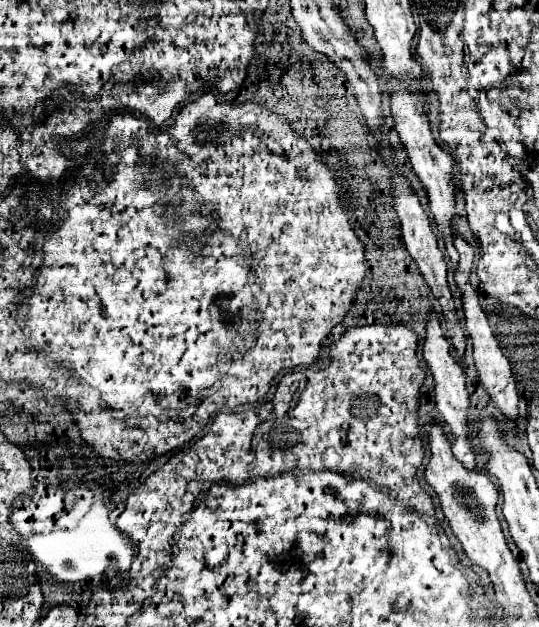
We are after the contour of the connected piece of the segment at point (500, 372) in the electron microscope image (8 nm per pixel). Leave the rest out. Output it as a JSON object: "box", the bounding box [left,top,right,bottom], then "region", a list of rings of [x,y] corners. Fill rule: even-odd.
{"box":[454,235,518,419],"region":[[[454,235],[454,247],[460,255],[458,259],[458,267],[456,267],[456,273],[454,273],[454,279],[456,279],[456,285],[458,289],[462,291],[462,307],[464,307],[464,315],[466,315],[466,329],[470,333],[470,339],[472,339],[472,347],[474,347],[474,363],[476,363],[476,369],[478,369],[478,377],[482,381],[482,385],[488,389],[488,393],[492,395],[492,401],[496,403],[496,407],[502,411],[504,417],[508,419],[516,419],[518,417],[518,391],[516,391],[516,385],[514,385],[514,377],[512,377],[512,371],[510,371],[510,361],[504,357],[490,325],[488,325],[488,319],[478,303],[478,295],[476,291],[472,289],[470,285],[470,269],[472,269],[472,261],[474,261],[474,249],[470,247],[470,243],[462,237],[462,235]]]}

